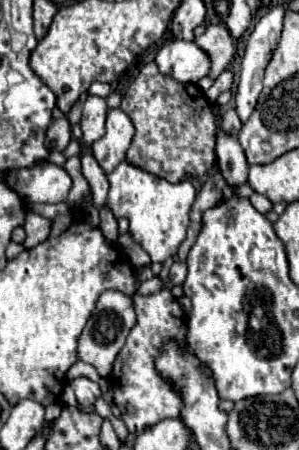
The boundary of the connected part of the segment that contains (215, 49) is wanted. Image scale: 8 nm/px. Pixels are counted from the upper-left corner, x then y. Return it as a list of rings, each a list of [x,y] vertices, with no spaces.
[[[212,24],[206,28],[202,36],[196,38],[196,44],[202,46],[206,54],[210,54],[210,74],[208,76],[216,80],[234,56],[234,38],[224,26]]]

